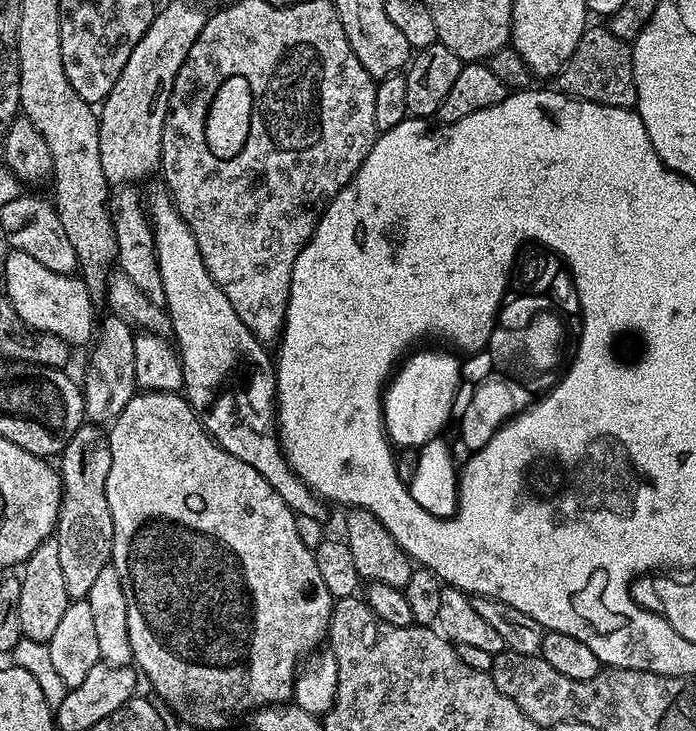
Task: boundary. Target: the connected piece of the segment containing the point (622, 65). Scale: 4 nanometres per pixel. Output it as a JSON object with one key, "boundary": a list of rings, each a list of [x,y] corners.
{"boundary":[[[606,26],[585,28],[582,38],[578,38],[578,46],[574,46],[574,54],[570,54],[559,74],[558,83],[559,91],[565,96],[598,102],[602,106],[635,109],[636,87],[629,41],[618,38]]]}

